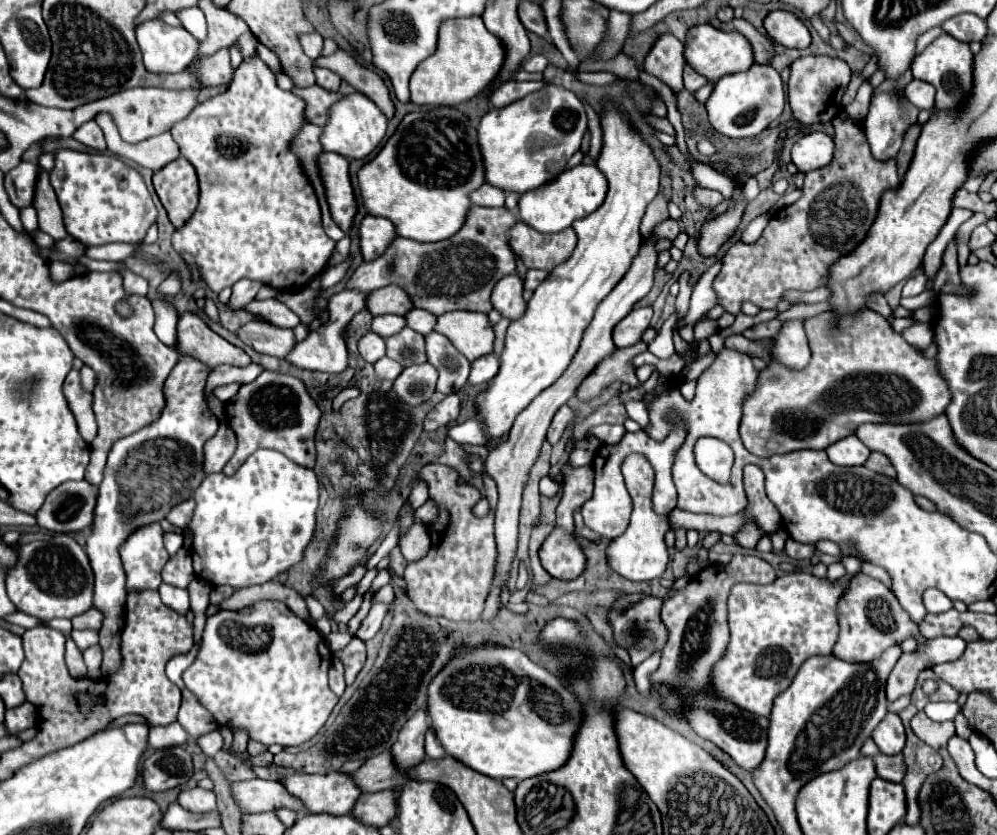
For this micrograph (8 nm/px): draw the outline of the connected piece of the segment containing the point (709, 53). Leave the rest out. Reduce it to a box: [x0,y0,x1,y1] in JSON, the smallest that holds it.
[685,25,755,81]

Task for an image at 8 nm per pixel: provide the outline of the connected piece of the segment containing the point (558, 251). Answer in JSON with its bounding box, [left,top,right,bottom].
[509,221,575,271]

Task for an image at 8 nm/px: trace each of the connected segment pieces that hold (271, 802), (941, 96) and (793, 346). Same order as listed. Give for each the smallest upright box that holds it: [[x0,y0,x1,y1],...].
[[231,779,303,813],[913,33,973,109],[771,319,811,371]]

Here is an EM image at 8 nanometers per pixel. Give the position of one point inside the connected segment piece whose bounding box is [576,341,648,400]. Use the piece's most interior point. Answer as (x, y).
(617, 367)

